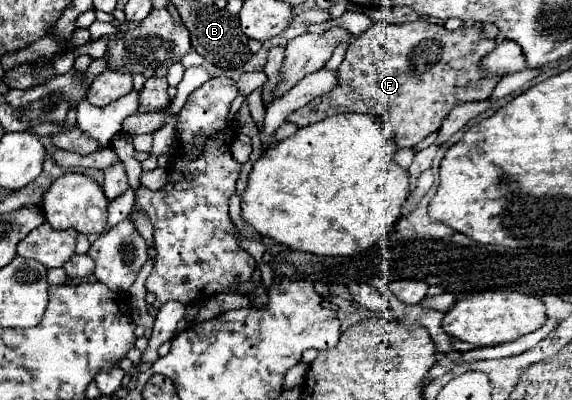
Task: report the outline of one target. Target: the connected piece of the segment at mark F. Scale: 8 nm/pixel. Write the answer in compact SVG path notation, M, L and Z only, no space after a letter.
M416 20L410 24L388 24L378 22L372 24L366 32L354 38L352 46L346 52L344 62L338 68L338 86L324 96L314 98L306 106L288 114L286 122L296 124L298 128L320 122L324 118L344 114L344 112L360 112L370 116L380 116L392 130L392 140L398 148L414 148L428 134L438 132L442 120L450 114L450 110L464 102L480 102L490 98L496 84L504 74L488 74L482 70L482 58L488 56L496 48L494 38L484 38L482 28L478 26L460 26L458 30L446 30L444 26L430 24L424 20Z

